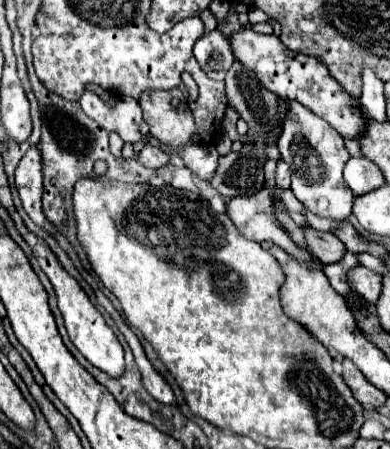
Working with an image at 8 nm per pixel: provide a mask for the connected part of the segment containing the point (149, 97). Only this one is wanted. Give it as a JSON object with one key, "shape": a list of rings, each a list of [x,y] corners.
{"shape":[[[180,89],[144,91],[138,103],[152,137],[174,149],[192,145],[196,123]]]}

